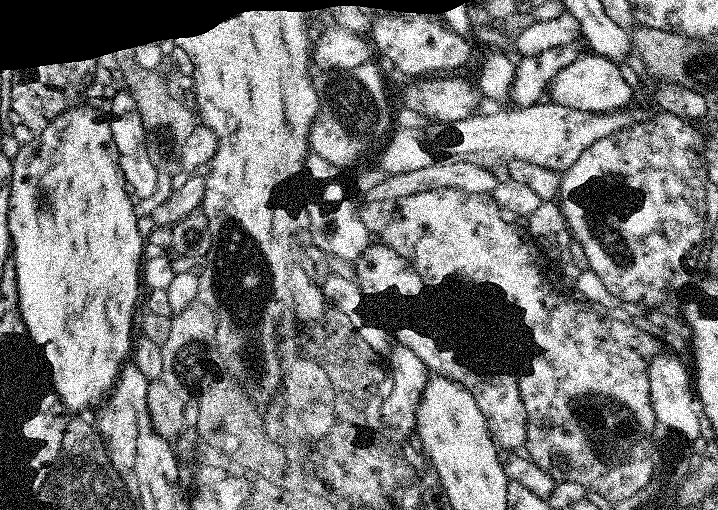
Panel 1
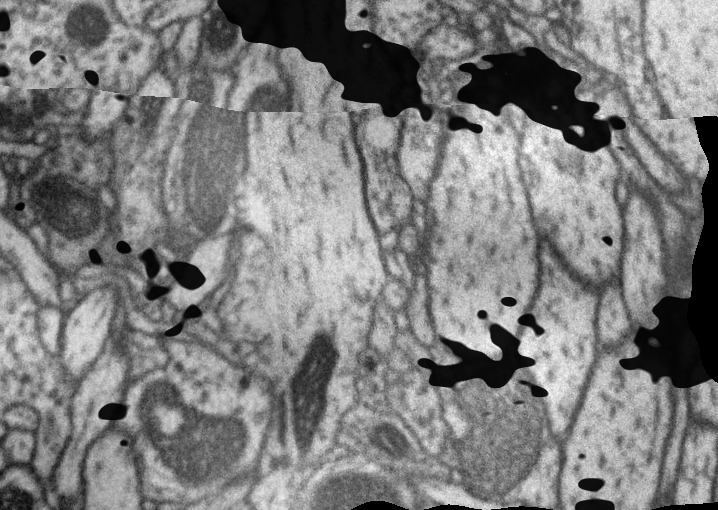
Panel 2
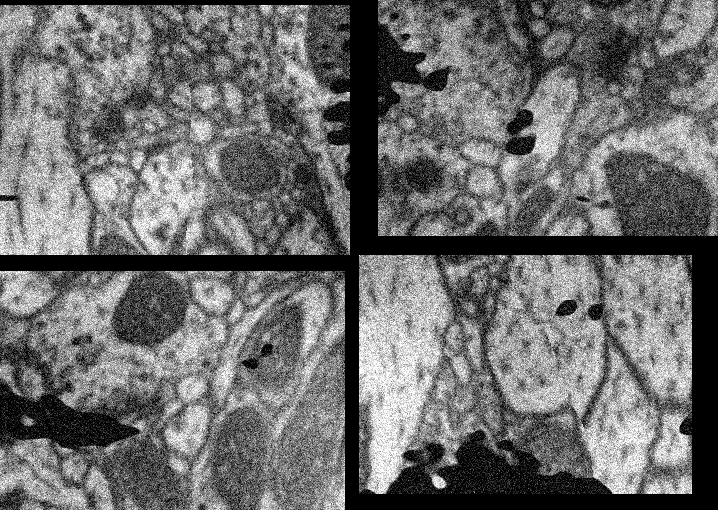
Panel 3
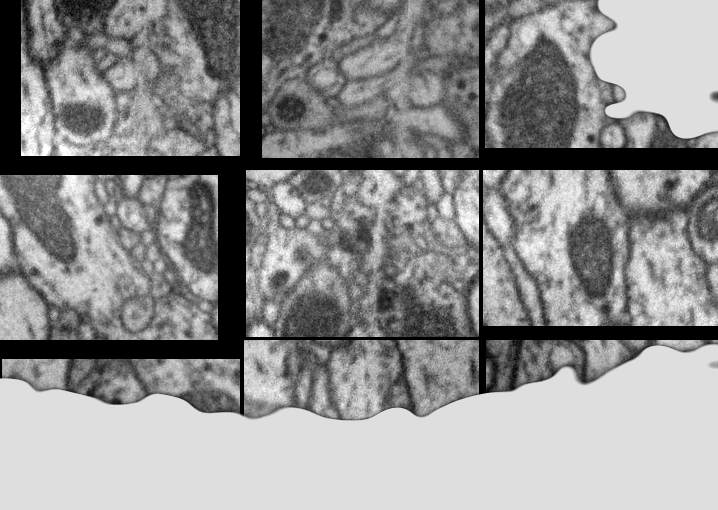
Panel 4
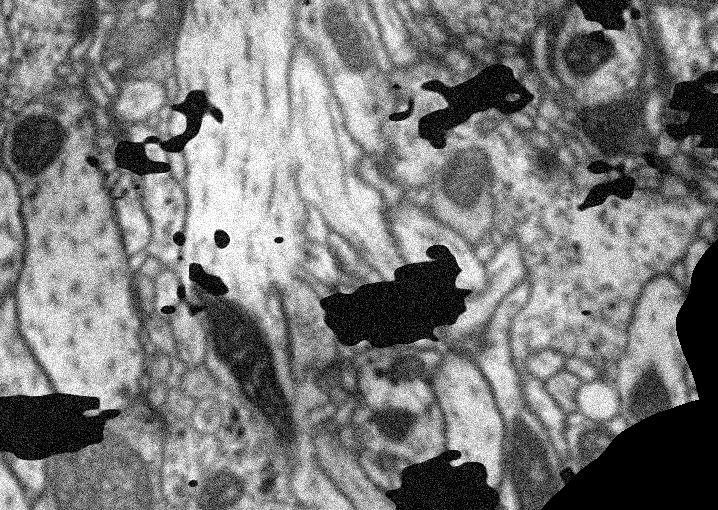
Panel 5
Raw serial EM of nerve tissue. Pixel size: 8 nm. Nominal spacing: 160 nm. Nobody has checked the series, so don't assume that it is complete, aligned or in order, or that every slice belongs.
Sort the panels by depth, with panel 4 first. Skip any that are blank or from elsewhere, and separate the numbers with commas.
4, 1, 5, 2, 3

